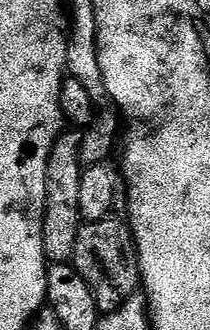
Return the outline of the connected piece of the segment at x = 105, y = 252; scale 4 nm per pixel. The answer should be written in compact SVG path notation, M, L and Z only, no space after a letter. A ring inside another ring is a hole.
M110 218L82 223L79 238L75 238L75 254L71 263L83 278L83 282L91 286L97 310L102 314L119 310L119 306L123 306L125 300L138 295L142 287L141 268L137 264L133 232L124 219Z

